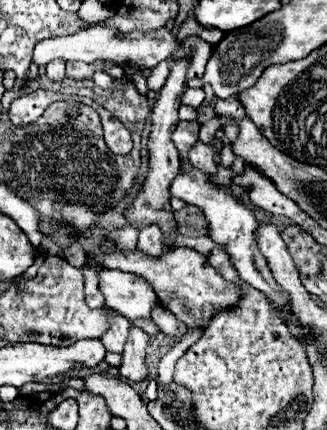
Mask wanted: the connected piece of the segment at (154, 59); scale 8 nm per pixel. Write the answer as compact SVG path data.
M91 26L87 30L81 30L71 36L63 38L47 38L41 40L35 50L33 50L33 64L39 68L47 66L53 58L61 60L81 60L81 62L93 62L99 58L113 60L113 62L127 62L127 64L137 64L139 68L155 68L159 62L169 60L169 58L181 58L183 48L179 42L171 36L169 30L159 28L155 32L131 32L131 34L121 34L115 28L109 26Z

